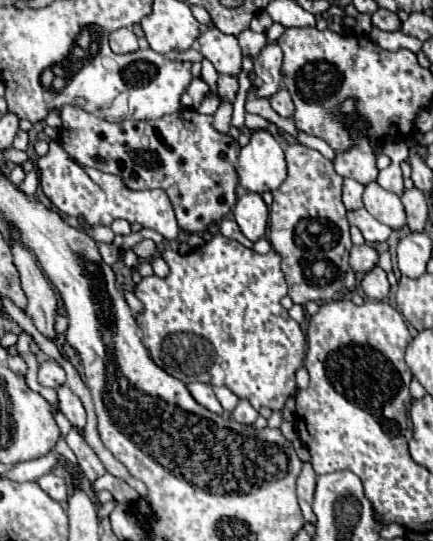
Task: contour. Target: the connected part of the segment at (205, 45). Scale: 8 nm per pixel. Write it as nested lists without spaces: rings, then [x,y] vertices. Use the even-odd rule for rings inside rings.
[[[216,27],[206,29],[198,37],[198,51],[216,67],[222,75],[238,77],[242,71],[242,49],[238,39],[232,35],[220,33]]]

